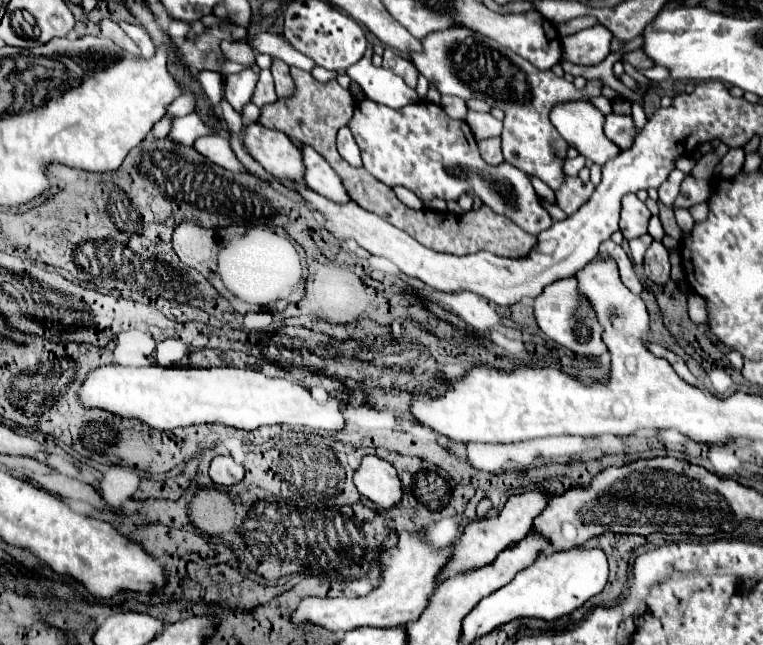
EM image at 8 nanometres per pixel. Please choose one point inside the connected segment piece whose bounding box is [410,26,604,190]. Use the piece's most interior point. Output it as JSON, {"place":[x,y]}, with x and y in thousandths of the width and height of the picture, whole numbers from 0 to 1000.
{"place":[603,96]}

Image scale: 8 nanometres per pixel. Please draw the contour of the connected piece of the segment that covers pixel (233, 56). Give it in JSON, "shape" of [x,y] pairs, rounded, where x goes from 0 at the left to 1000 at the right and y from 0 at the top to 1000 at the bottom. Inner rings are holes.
{"shape":[[[291,64],[288,71],[291,82],[300,95],[313,98],[321,104],[328,104],[336,95],[332,78],[321,64]]]}

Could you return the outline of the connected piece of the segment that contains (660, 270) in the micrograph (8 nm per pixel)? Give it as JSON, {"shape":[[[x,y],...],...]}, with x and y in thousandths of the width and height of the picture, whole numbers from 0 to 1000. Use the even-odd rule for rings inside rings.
{"shape":[[[857,372],[852,378],[852,384],[844,394],[844,422],[849,428],[849,434],[870,440],[878,434],[878,406],[875,406],[875,394],[868,375]]]}

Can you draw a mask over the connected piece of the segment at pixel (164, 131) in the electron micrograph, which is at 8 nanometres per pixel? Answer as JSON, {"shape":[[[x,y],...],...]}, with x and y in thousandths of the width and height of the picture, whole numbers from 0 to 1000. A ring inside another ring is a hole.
{"shape":[[[215,180],[215,183],[199,198],[199,211],[204,211],[204,214],[220,211],[223,202],[225,202],[225,189],[228,189],[228,180]]]}

